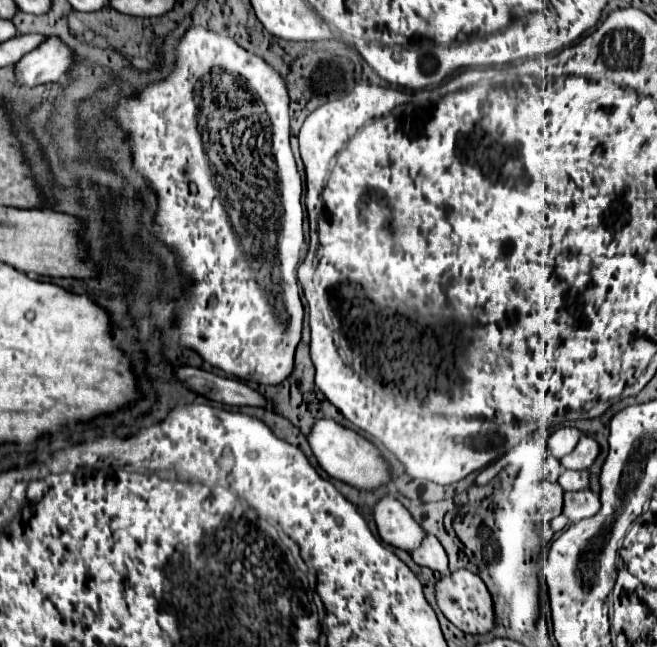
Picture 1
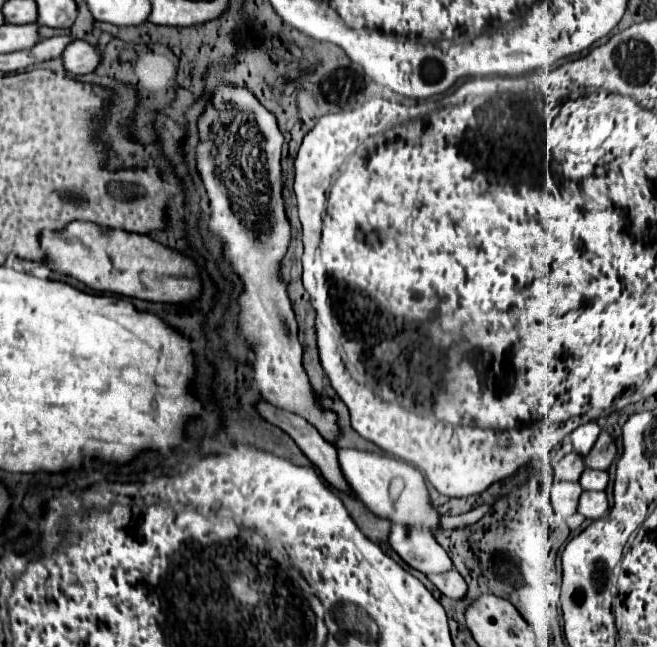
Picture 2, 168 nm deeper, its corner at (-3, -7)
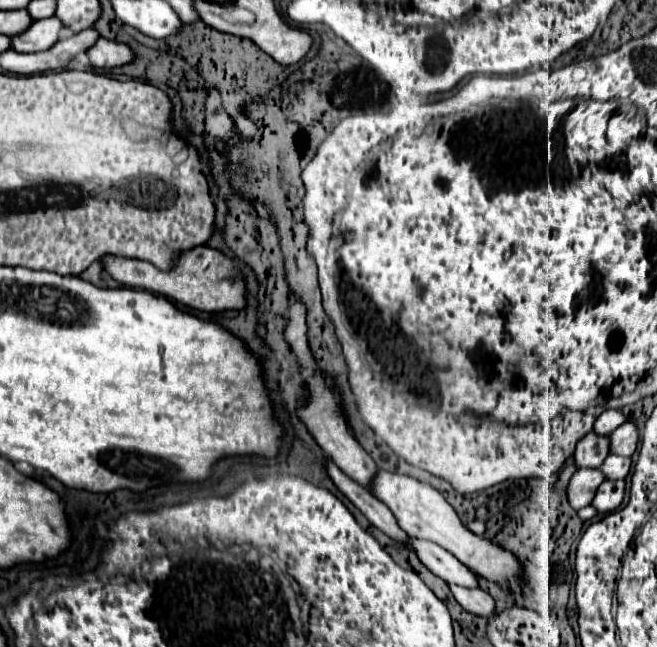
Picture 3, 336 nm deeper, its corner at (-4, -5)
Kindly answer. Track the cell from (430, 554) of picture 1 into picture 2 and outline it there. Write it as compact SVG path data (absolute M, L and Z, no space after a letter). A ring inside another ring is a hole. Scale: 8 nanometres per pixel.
M451 568L443 574L427 574L427 578L449 598L463 598L467 592L467 584L455 568Z

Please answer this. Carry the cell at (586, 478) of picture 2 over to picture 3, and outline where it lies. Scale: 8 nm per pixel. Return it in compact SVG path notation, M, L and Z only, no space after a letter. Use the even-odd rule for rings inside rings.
M610 454L610 458L606 458L606 462L600 466L600 470L606 474L606 478L626 478L632 466L632 458L626 456L618 456L618 454Z

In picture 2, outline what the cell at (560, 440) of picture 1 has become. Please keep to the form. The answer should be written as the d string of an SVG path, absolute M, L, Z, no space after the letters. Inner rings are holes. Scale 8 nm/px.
M589 422L589 424L583 424L579 428L575 428L571 432L571 444L573 444L573 452L575 454L581 454L585 456L585 452L591 450L591 446L595 444L597 436L599 436L601 428L595 424L595 422Z

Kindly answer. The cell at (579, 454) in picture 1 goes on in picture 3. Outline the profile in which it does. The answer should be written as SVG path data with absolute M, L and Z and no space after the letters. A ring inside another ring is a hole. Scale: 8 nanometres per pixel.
M626 422L622 424L618 430L614 430L614 434L610 434L610 450L614 454L622 454L622 456L632 456L636 452L636 444L638 444L638 428L634 422Z

